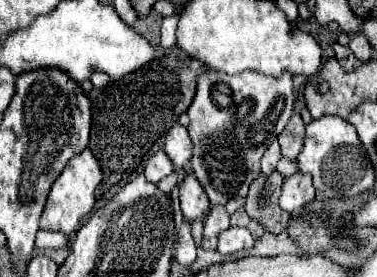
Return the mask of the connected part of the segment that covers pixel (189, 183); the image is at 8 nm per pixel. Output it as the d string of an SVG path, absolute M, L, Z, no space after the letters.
M193 173L187 175L187 179L179 185L179 195L181 195L181 211L187 221L201 219L205 221L209 215L209 199L207 193L203 191L201 183L193 179Z

